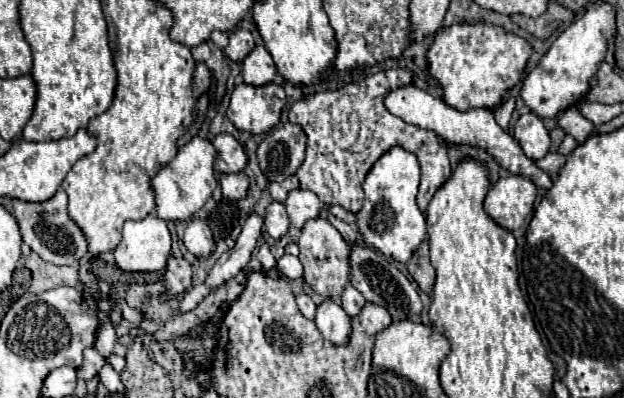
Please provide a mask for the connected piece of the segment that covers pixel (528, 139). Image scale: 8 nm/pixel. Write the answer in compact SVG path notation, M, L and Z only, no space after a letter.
M534 112L522 114L514 124L514 140L520 144L524 154L530 160L540 160L550 148L548 130L542 124L542 118Z

